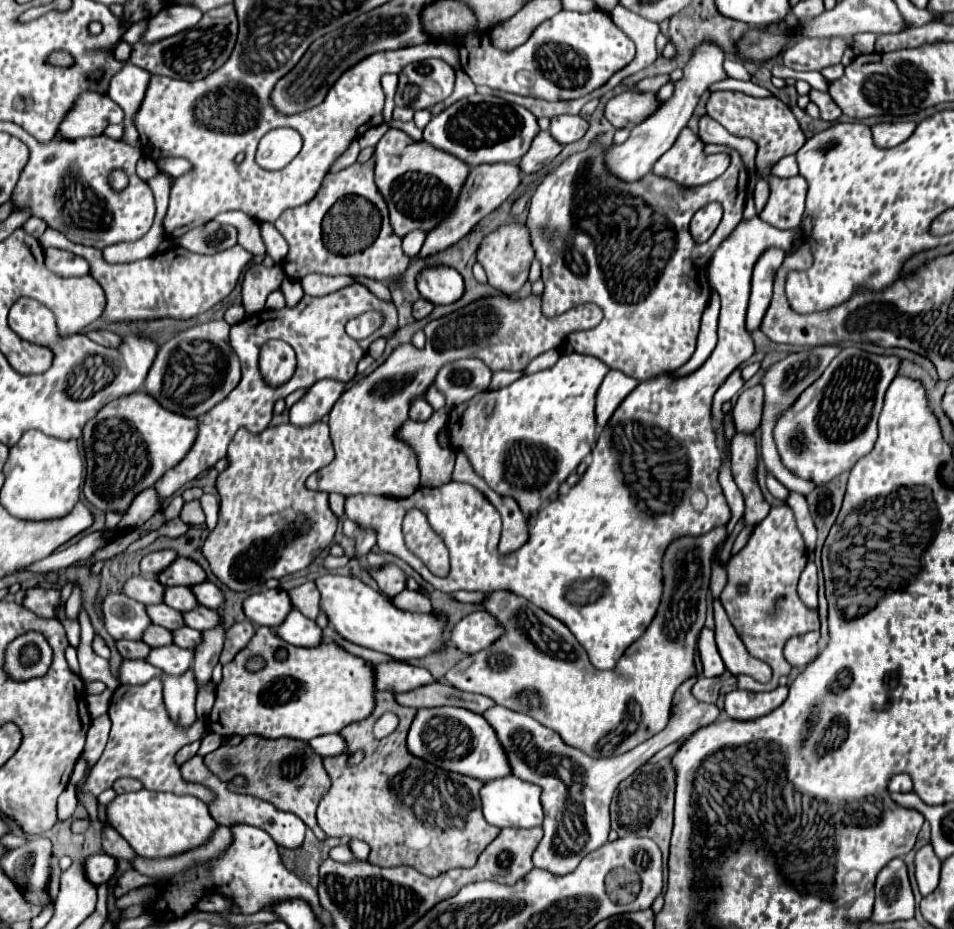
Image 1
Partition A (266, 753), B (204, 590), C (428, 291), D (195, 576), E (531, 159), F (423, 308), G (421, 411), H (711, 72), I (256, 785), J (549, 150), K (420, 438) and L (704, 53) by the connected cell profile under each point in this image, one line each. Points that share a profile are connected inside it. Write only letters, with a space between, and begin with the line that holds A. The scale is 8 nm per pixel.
A I
B
C
D
E J
F
G
H L
K

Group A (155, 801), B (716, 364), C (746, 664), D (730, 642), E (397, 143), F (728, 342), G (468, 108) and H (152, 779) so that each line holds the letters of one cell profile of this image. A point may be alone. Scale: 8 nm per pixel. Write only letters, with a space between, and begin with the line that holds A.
A
B F
C D
E
G
H

